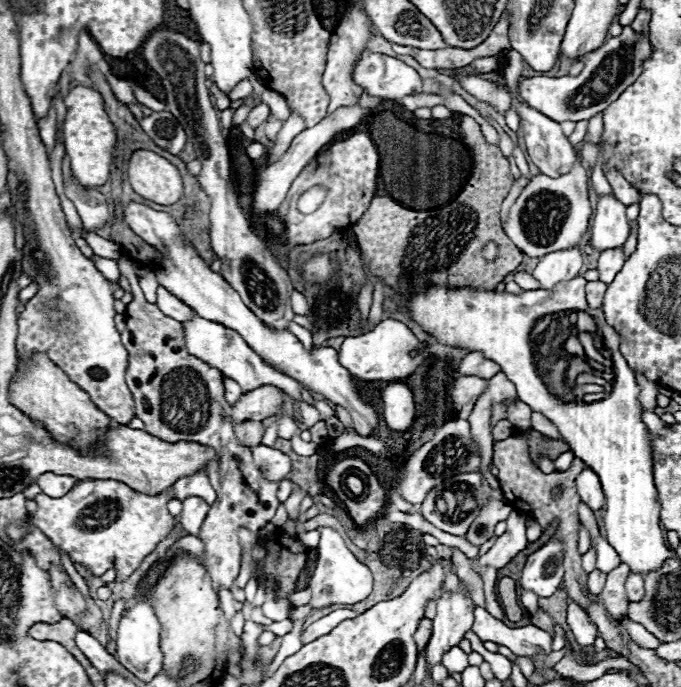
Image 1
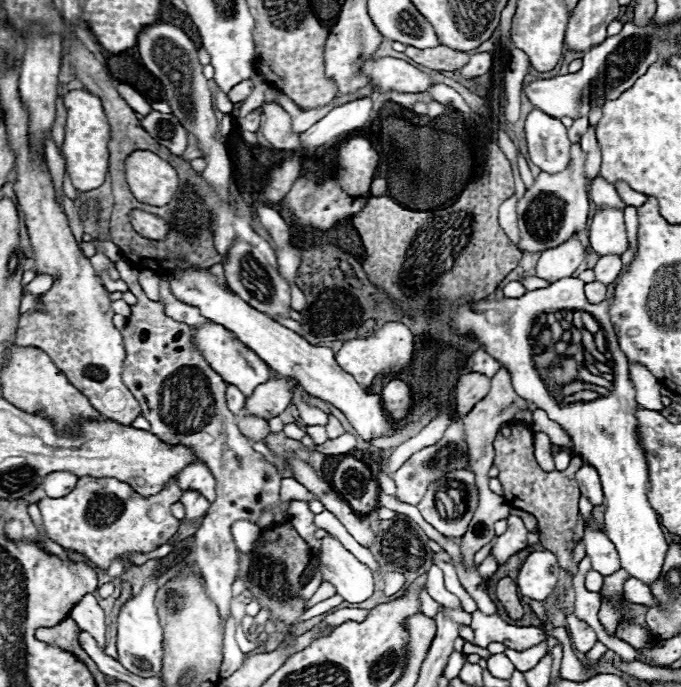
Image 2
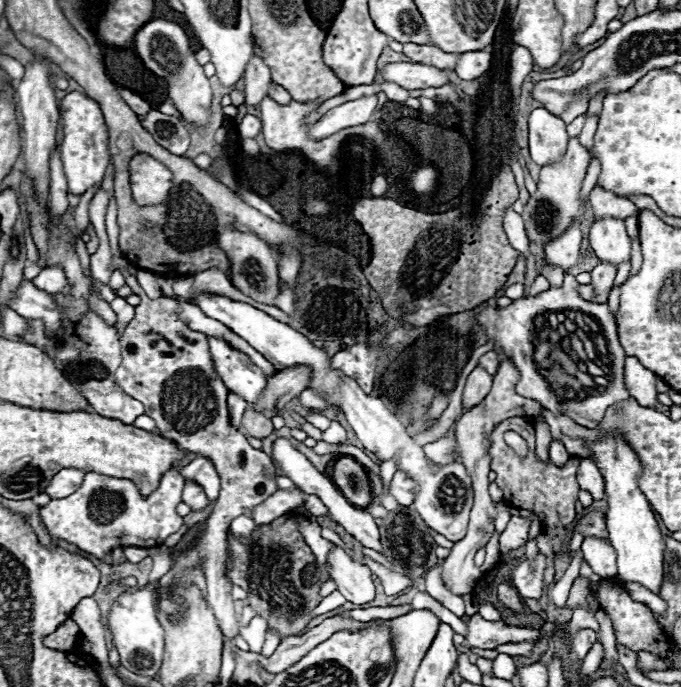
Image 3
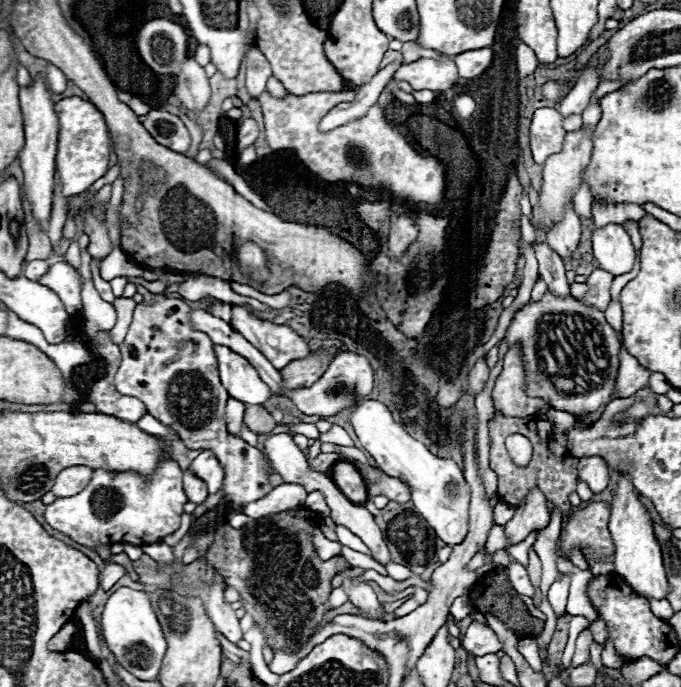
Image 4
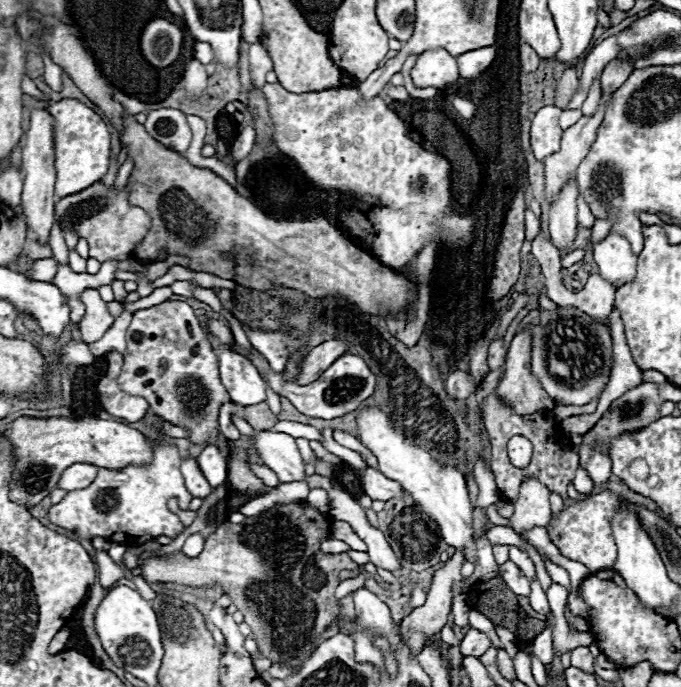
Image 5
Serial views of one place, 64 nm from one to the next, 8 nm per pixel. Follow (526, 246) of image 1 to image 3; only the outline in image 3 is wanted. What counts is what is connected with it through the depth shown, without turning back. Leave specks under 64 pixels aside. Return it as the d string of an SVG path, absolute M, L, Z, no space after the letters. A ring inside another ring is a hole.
M570 138L568 152L564 154L562 164L542 168L540 182L534 194L530 194L528 202L522 208L522 220L526 228L526 236L530 244L548 244L562 236L572 222L580 222L584 216L584 202L580 200L580 188L584 182L584 174L590 162L590 152L578 142L578 138Z

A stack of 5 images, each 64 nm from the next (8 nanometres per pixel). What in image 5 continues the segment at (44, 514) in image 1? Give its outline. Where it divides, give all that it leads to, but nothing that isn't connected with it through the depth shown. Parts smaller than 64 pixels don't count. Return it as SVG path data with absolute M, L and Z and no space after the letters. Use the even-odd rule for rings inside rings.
M154 440L154 460L152 464L138 468L128 466L122 470L106 470L100 468L96 480L82 490L68 492L58 504L48 510L48 520L68 532L74 532L80 540L92 540L96 536L104 536L108 542L126 542L126 544L146 544L158 536L176 538L182 534L184 526L180 518L170 512L168 500L176 498L180 510L188 510L192 496L184 486L184 478L180 474L180 456L176 446L166 444L162 440ZM114 534L130 534L138 538L110 538ZM150 536L150 538L140 538Z

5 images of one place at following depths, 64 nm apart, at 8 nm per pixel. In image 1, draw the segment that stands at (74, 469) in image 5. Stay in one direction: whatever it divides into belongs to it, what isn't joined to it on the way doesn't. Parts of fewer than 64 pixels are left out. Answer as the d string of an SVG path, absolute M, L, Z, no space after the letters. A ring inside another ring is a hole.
M46 472L46 474L42 474L36 480L36 484L48 496L64 496L64 492L72 490L72 484L76 484L76 478L72 478L72 476L58 476L58 474Z

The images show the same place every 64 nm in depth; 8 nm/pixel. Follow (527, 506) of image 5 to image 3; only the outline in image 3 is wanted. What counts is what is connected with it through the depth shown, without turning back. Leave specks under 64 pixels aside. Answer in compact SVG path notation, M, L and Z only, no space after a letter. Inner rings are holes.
M520 516L510 518L510 522L508 522L506 530L500 534L500 542L498 542L502 558L506 558L512 550L516 550L516 548L526 544L528 526L530 526L530 520L526 520L526 518L520 518Z

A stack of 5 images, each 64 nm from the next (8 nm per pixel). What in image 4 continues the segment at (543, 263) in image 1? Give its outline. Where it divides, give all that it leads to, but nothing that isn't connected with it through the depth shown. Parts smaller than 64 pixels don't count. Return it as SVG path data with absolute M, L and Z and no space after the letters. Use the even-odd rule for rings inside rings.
M570 208L564 214L564 220L548 232L546 244L564 260L570 262L576 256L576 248L580 242L580 218L578 214Z

